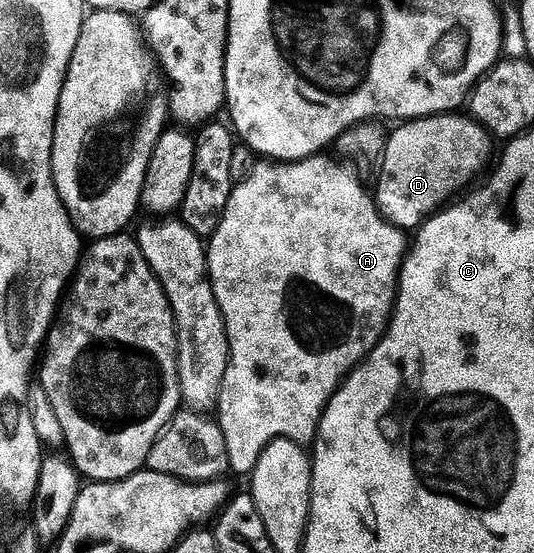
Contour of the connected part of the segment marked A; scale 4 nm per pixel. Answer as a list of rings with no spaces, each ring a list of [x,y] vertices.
[[[319,154],[310,156],[307,160],[292,160],[289,162],[258,162],[258,165],[247,174],[246,177],[239,179],[235,183],[232,194],[228,198],[228,206],[222,215],[222,221],[218,223],[218,228],[214,235],[208,240],[208,254],[207,264],[210,267],[210,281],[214,287],[216,294],[216,302],[222,311],[222,320],[226,323],[226,337],[230,343],[230,361],[228,362],[228,370],[226,377],[222,383],[222,396],[218,400],[218,407],[216,409],[216,419],[218,424],[224,430],[224,442],[228,442],[228,462],[230,463],[230,472],[236,474],[239,472],[243,478],[249,477],[254,471],[256,462],[260,458],[260,454],[264,454],[264,450],[272,442],[277,440],[291,440],[303,446],[313,445],[318,438],[318,427],[322,421],[324,410],[328,406],[328,402],[334,397],[334,393],[342,384],[342,381],[366,359],[366,355],[374,349],[382,340],[383,334],[386,332],[387,326],[390,324],[390,317],[394,314],[394,302],[398,299],[398,274],[402,271],[402,261],[405,260],[408,251],[408,236],[403,229],[398,228],[395,224],[389,224],[378,211],[378,201],[368,189],[362,185],[362,176],[350,164],[341,164],[338,160],[333,160],[332,157],[326,156],[330,154]]]

